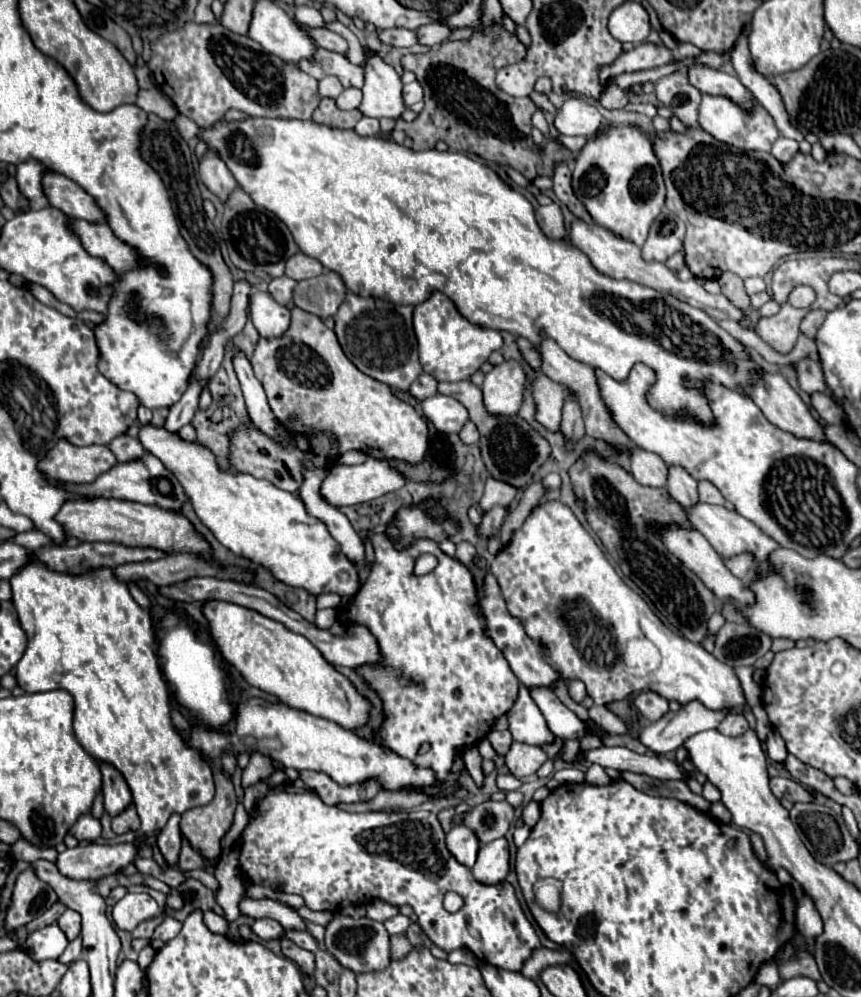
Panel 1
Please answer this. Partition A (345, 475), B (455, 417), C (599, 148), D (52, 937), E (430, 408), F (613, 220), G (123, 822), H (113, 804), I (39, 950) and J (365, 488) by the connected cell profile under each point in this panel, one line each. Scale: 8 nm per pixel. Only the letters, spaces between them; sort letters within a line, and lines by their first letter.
A J
B E
C F
D I
G
H

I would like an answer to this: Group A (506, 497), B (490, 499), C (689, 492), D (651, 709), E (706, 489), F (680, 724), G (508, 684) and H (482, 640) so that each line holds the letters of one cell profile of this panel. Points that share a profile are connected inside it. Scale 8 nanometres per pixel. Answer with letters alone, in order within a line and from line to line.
A B
C
D
E
F
G H

